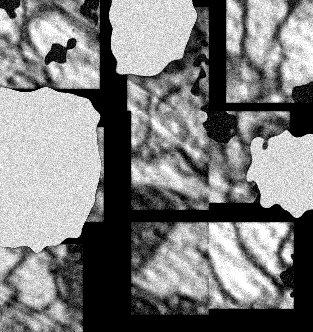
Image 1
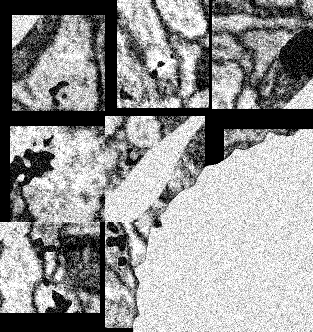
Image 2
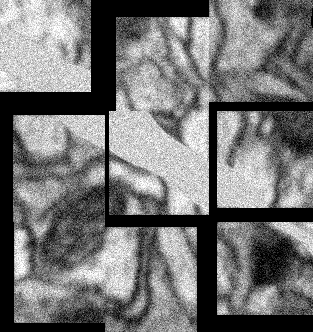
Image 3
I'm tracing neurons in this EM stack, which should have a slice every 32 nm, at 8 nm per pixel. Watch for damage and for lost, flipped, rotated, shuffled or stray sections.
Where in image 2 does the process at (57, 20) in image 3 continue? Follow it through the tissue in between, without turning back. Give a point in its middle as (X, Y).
(62, 165)

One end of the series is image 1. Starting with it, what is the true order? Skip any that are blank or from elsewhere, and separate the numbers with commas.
1, 3, 2

